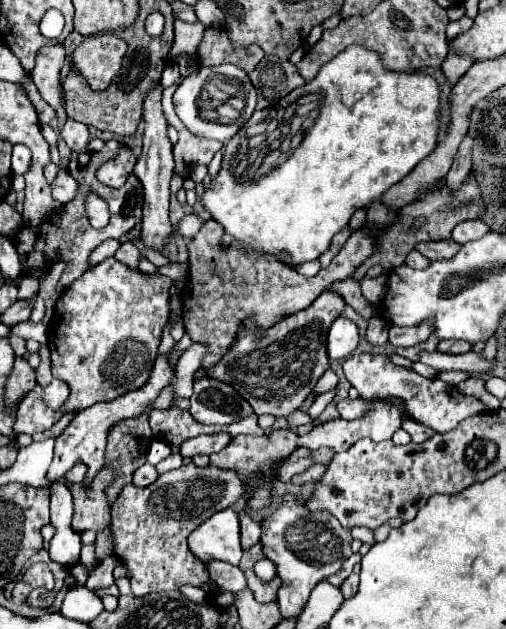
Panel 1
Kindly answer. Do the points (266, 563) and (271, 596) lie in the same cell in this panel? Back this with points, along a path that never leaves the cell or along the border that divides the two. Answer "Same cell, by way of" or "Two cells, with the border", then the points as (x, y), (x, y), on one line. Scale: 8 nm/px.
Two cells, with the border (252, 570), (252, 572), (254, 572), (255, 575), (263, 583), (273, 582), (277, 577), (279, 577)

